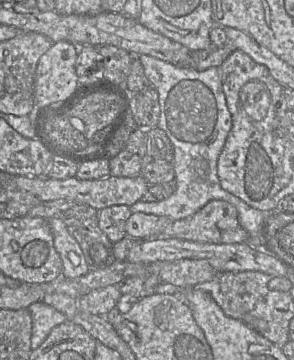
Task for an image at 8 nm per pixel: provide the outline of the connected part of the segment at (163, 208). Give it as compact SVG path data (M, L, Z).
M140 55L137 57L139 58L139 60L144 68L145 75L148 78L148 80L150 81L151 87L155 88L158 92L159 104L160 104L160 119L159 119L158 127L166 133L166 135L168 136L168 138L170 139L170 141L172 142L172 144L174 146L174 153L175 153L174 154L174 172L175 172L175 179L177 182L177 189L174 192L174 194L172 194L170 197L165 198L161 202L138 201L130 206L131 212L132 213L142 212L145 214L164 216L164 217L170 218L171 220L176 221L176 220L180 220L180 219L183 219L183 218L186 218L186 217L189 217L191 215L195 214L197 211L199 211L202 207L204 207L208 202L210 202L212 200L223 200L223 201L226 201L226 202L232 204L236 208L236 210L238 212L239 224L249 234L248 242L246 244L248 244L251 247L260 246L260 232L259 232L259 229L257 228L256 219L259 220L260 218L262 218L262 216L265 216L263 213L273 213L273 212L264 212L264 211L261 211L261 210L258 210L258 209L255 209L255 208L249 206L248 204L246 204L244 201L242 201L238 197L225 191L221 187L220 181L218 178L218 170L217 170L218 159L224 148L224 145L225 145L226 139L230 133L230 130L232 128L232 116L227 107L226 97L223 92L222 82L220 79L220 67L210 67L209 69L206 69L204 71L197 71L195 69L185 69L182 67L176 67L168 62L165 62L163 60L157 59L157 58L149 56L149 55Z

